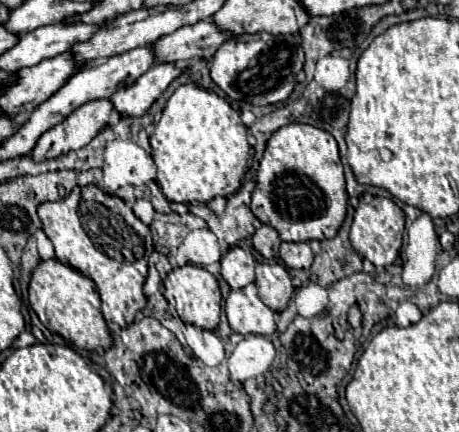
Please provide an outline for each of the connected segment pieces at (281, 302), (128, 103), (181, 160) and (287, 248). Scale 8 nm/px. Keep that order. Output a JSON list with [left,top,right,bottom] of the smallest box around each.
[[256,263,294,313],[112,63,182,117],[150,83,248,203],[280,243,312,269]]

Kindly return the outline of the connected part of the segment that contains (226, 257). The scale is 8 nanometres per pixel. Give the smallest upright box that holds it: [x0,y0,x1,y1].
[222,247,254,289]

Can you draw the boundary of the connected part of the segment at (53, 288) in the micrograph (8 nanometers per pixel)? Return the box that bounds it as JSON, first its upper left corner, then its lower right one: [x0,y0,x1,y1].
[28,259,112,352]

